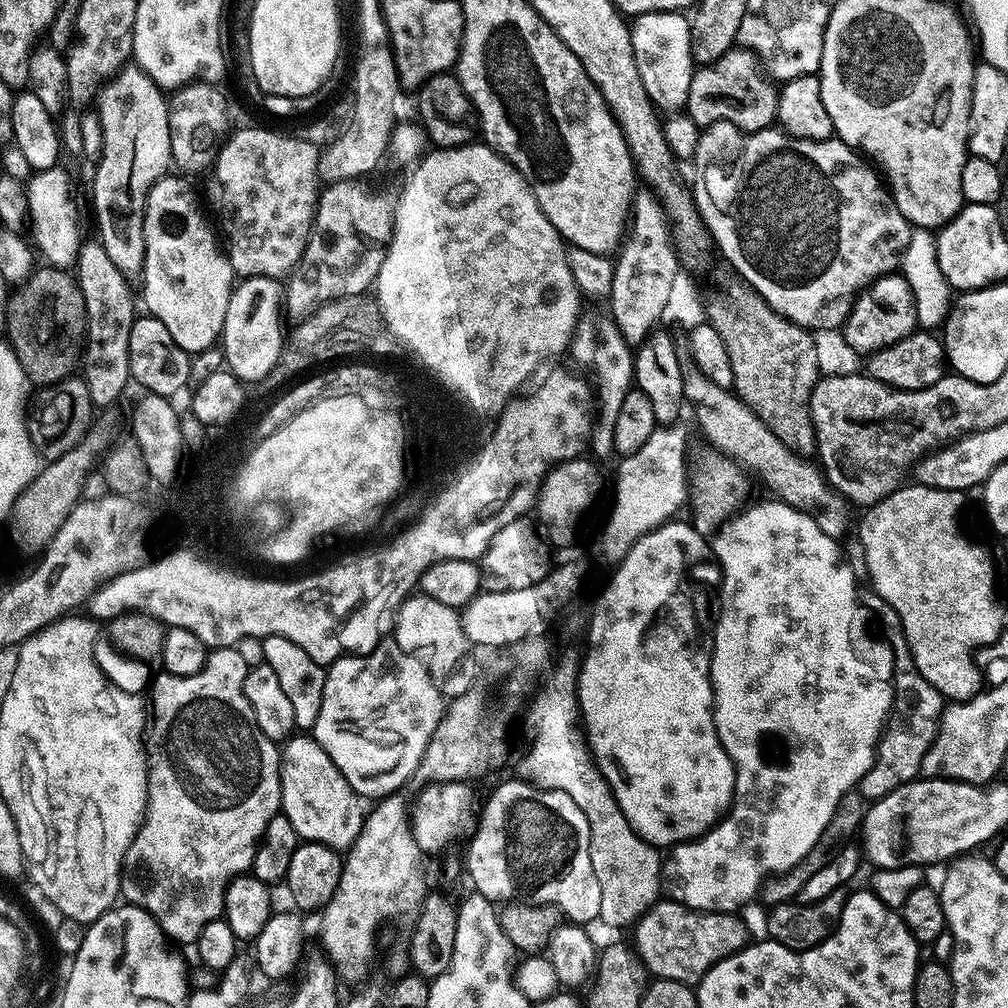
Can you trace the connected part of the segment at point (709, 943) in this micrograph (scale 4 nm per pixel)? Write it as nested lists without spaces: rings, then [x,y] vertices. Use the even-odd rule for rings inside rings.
[[[664,898],[636,921],[634,951],[655,979],[695,986],[714,965],[749,943],[748,928],[740,918],[731,912],[699,912],[677,900]]]

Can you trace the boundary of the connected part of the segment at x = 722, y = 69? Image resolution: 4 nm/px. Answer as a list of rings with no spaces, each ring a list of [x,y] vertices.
[[[733,46],[717,61],[697,67],[690,82],[686,114],[701,129],[709,128],[714,122],[732,124],[746,133],[773,127],[780,93],[759,68],[762,68],[760,56],[741,46]]]

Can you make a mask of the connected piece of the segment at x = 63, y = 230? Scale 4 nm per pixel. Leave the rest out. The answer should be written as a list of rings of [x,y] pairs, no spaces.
[[[63,167],[47,168],[41,172],[33,171],[26,181],[28,189],[27,223],[32,224],[31,243],[35,251],[45,256],[47,263],[55,268],[71,269],[80,253],[80,216],[76,213],[76,204],[72,201],[72,192],[68,189],[68,176]]]

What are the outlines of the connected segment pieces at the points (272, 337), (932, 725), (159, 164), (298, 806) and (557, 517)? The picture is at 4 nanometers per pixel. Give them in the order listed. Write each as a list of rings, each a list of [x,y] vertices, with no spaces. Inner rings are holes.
[[[249,276],[241,279],[230,294],[230,306],[226,306],[226,322],[222,333],[222,349],[227,371],[241,380],[264,380],[272,371],[277,370],[285,348],[286,332],[280,329],[282,321],[282,284],[280,280],[271,280],[265,276]]]
[[[871,590],[861,591],[858,599],[865,609],[873,608],[876,611],[878,619],[884,623],[883,635],[886,637],[888,644],[892,647],[892,662],[899,671],[892,678],[892,711],[885,723],[884,731],[880,737],[880,742],[876,746],[876,761],[872,764],[872,769],[860,779],[858,791],[865,800],[875,802],[883,798],[886,794],[890,794],[894,790],[898,790],[898,786],[908,784],[910,781],[917,779],[921,775],[920,767],[926,758],[926,754],[930,750],[930,746],[936,737],[936,730],[940,727],[940,715],[944,712],[946,701],[940,695],[938,690],[934,690],[934,686],[930,686],[930,682],[926,682],[926,678],[922,678],[922,674],[916,671],[916,663],[912,657],[912,651],[908,645],[908,639],[904,633],[902,626],[902,618],[898,618],[898,610],[894,610],[894,606],[890,606],[877,594]]]
[[[125,66],[115,76],[100,85],[95,97],[96,116],[100,119],[100,161],[92,176],[92,208],[96,211],[98,239],[104,245],[110,262],[126,274],[139,273],[144,266],[146,254],[146,230],[144,211],[150,190],[173,167],[170,150],[170,122],[168,100],[160,89],[139,66]]]
[[[293,734],[283,741],[280,753],[280,807],[301,841],[325,844],[337,850],[351,848],[364,825],[366,808],[360,804],[363,804],[360,795],[352,789],[350,782],[346,782],[346,778],[342,778],[338,766],[330,762],[330,754],[326,754],[326,750],[322,750],[320,743],[311,735]]]
[[[584,459],[564,460],[556,464],[540,483],[540,494],[534,505],[534,516],[549,545],[557,544],[558,547],[564,548],[567,544],[575,542],[580,519],[591,510],[592,503],[600,492],[600,472],[590,461]]]

